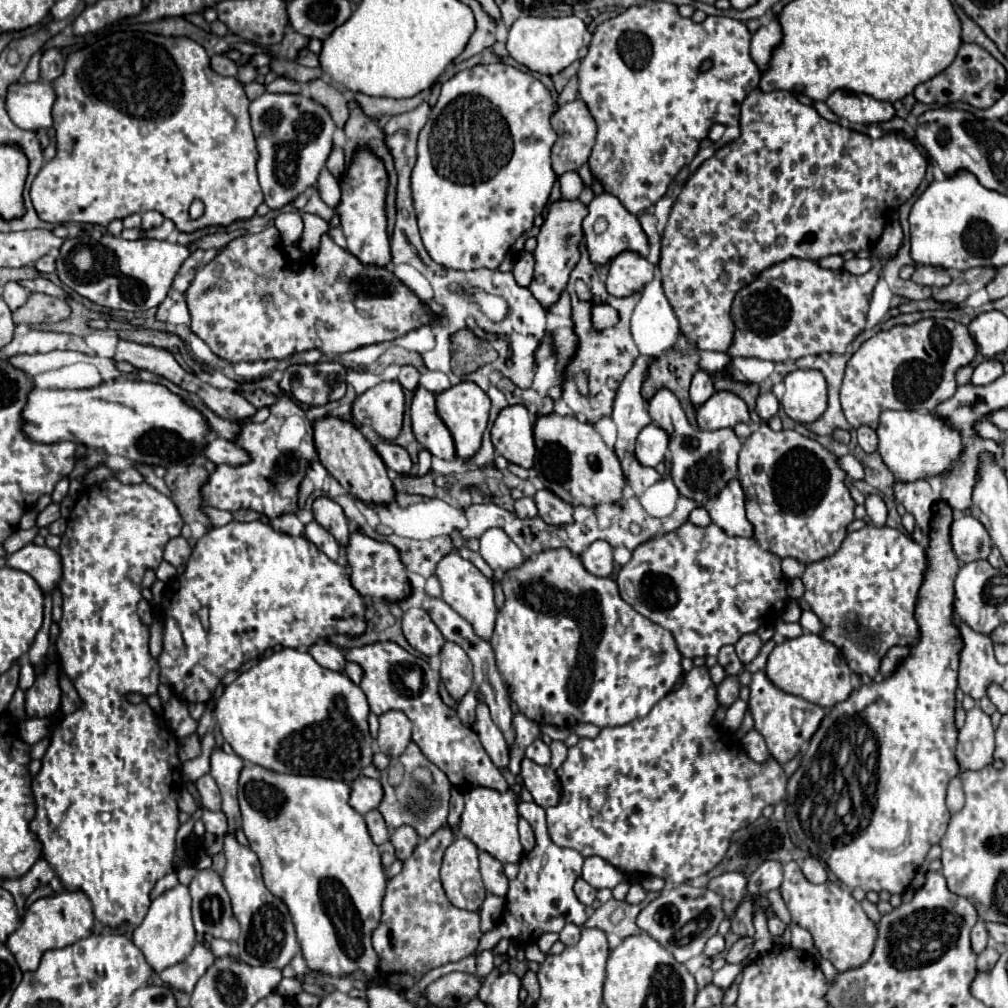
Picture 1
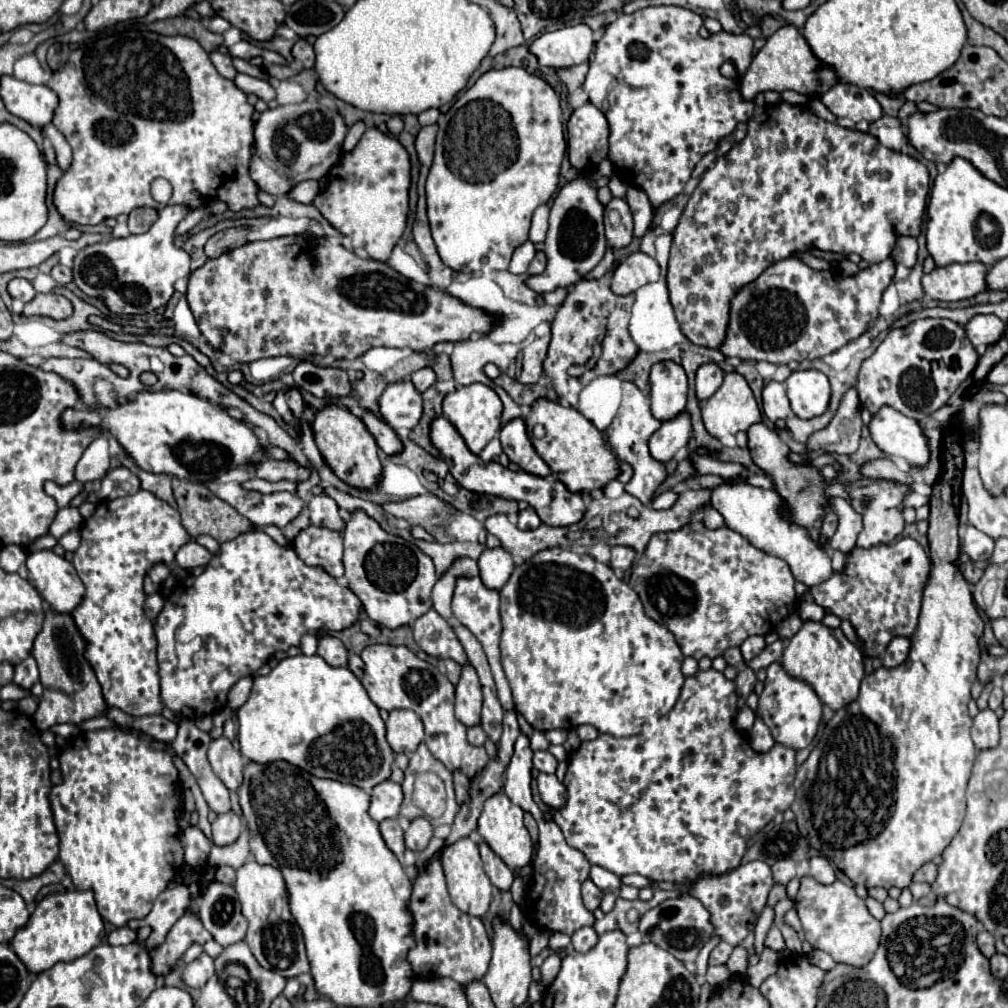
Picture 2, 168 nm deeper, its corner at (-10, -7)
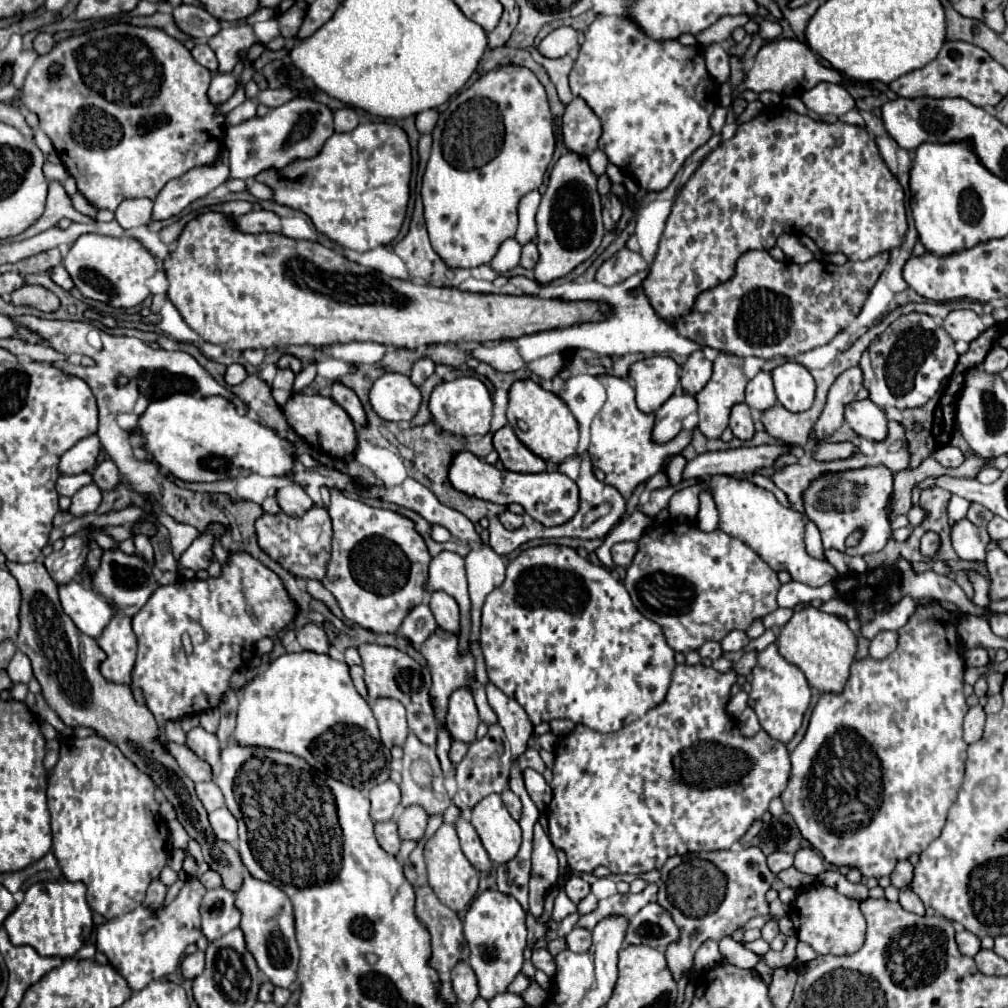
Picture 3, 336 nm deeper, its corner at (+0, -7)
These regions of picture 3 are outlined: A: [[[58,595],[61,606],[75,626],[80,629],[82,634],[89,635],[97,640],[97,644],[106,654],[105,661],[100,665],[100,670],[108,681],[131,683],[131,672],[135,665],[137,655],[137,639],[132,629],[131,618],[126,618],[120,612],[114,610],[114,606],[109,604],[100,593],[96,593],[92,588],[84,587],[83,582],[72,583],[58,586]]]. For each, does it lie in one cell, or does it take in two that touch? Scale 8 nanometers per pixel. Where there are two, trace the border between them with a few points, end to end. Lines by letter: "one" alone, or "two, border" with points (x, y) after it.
A: two, border (115, 611), (106, 625), (97, 639)

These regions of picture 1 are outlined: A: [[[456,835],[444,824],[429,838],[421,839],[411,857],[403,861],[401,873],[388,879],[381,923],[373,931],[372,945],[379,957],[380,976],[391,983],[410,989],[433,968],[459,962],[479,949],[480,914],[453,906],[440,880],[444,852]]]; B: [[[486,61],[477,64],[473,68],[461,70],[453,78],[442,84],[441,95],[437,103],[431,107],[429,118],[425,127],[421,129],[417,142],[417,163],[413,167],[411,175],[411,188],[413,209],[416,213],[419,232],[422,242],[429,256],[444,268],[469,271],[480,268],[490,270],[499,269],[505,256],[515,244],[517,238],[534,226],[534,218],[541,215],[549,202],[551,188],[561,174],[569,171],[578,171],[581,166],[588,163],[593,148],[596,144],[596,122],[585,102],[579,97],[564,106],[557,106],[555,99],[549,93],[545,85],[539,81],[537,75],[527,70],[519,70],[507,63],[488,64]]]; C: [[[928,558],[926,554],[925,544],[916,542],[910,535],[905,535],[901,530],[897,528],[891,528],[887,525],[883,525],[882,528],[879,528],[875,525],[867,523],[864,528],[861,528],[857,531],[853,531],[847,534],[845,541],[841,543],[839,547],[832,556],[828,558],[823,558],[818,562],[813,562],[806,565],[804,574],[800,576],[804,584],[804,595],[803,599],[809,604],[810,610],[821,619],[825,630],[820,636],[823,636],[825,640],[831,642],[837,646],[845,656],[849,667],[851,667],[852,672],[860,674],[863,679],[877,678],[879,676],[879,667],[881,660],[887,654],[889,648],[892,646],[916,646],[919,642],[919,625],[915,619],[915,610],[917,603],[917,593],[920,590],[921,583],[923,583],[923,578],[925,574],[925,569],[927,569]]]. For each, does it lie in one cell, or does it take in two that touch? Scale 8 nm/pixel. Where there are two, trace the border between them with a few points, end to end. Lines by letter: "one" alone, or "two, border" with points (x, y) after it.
A: one
B: two, border (557, 106), (549, 122), (556, 134), (551, 147), (551, 167), (558, 176)
C: one

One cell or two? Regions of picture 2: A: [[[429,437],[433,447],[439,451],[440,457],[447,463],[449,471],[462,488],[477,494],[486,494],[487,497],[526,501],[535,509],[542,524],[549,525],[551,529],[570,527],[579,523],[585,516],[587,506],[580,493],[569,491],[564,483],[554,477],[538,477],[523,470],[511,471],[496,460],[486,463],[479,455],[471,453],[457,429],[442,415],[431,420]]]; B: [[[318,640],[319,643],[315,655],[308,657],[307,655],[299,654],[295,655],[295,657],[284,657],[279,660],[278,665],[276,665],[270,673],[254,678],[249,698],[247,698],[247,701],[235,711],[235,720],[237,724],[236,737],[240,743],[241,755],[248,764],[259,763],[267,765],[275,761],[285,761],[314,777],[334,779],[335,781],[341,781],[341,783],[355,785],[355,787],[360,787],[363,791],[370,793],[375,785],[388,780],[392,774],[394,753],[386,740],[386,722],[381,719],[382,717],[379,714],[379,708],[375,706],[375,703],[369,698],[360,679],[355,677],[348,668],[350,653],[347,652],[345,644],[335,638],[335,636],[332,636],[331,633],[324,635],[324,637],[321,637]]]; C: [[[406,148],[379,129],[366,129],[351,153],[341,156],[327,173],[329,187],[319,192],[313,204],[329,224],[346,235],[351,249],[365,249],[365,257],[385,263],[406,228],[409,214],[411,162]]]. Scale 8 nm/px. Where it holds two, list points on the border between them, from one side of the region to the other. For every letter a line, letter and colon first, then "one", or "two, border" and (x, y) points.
A: one
B: two, border (315, 654), (318, 654), (331, 666), (347, 667)
C: one

